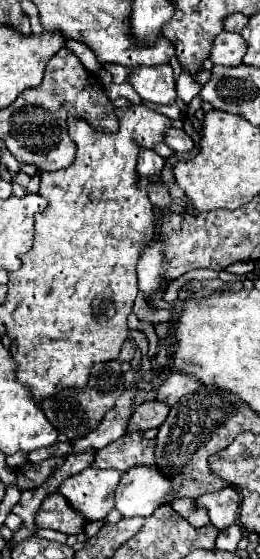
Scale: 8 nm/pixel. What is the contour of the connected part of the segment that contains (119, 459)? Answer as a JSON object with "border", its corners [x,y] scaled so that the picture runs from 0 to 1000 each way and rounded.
{"border":[[[481,776],[458,787],[412,794],[365,812],[358,837],[442,837],[488,844],[519,834],[588,834],[588,787],[542,784],[542,776]]]}

